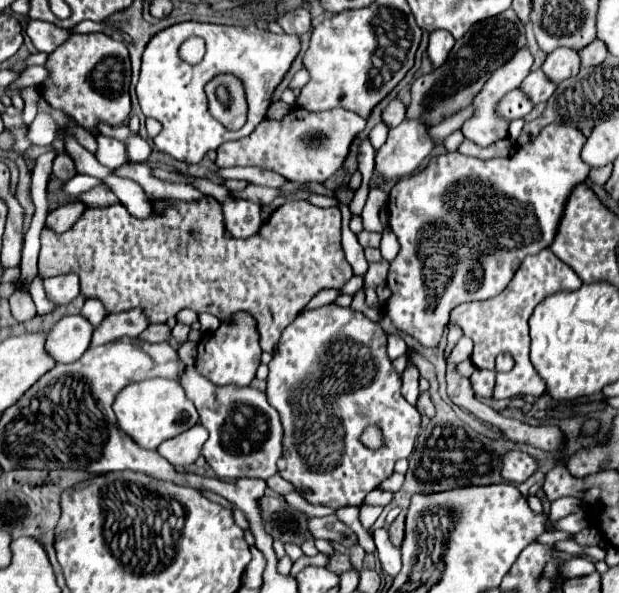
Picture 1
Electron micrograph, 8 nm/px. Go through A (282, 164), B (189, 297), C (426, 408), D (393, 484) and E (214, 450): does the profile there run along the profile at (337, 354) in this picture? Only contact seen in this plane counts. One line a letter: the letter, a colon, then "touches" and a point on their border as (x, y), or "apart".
A: apart
B: touches (284, 329)
C: touches (418, 411)
D: touches (385, 479)
E: touches (282, 429)

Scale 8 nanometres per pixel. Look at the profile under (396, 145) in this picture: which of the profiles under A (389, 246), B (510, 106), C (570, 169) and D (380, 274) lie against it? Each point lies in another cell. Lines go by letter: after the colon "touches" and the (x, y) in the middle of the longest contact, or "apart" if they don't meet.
A: apart
B: apart
C: touches (407, 174)
D: apart

